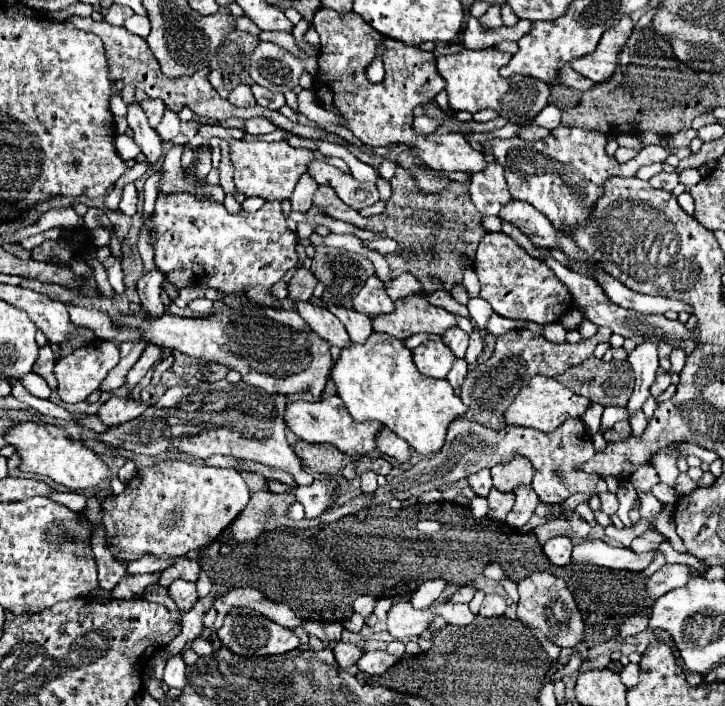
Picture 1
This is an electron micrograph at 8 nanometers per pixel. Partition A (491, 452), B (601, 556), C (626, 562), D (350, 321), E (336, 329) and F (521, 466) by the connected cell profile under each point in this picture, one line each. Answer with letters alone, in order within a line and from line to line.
A
B C
D
E
F

